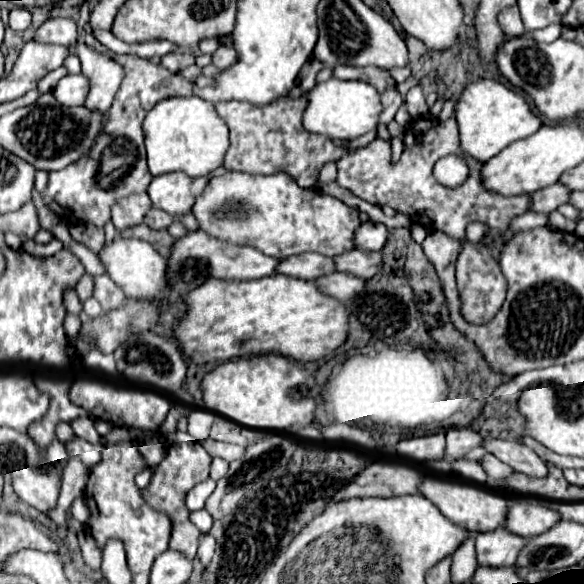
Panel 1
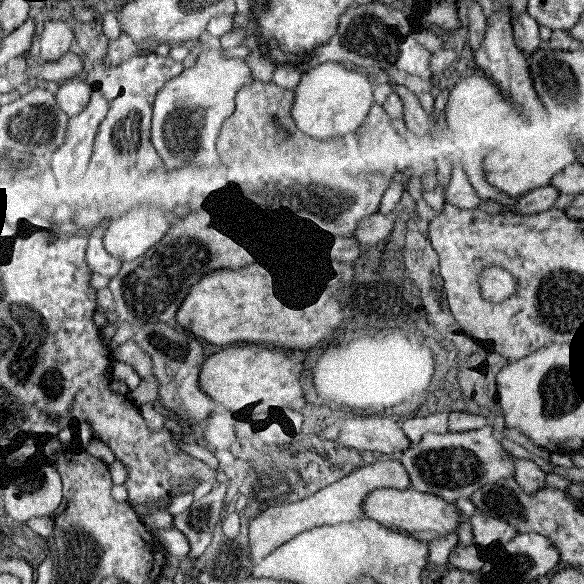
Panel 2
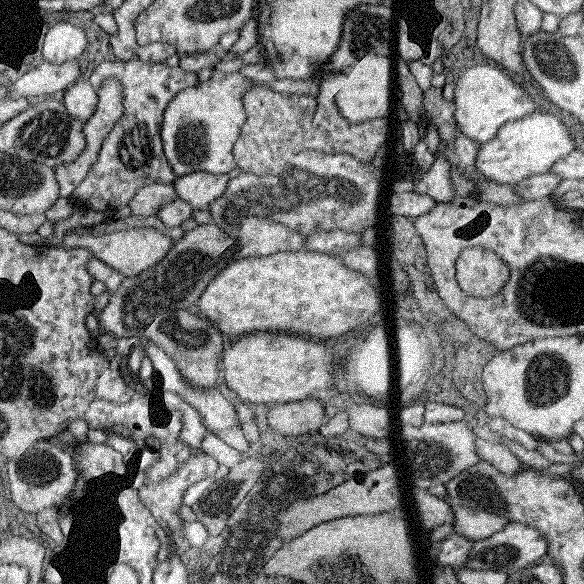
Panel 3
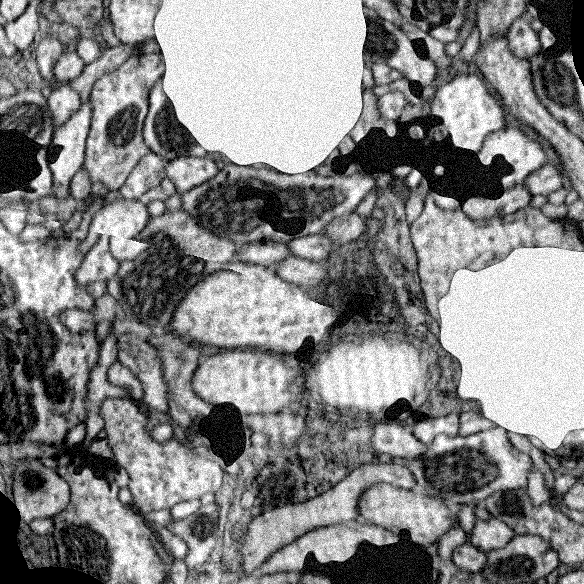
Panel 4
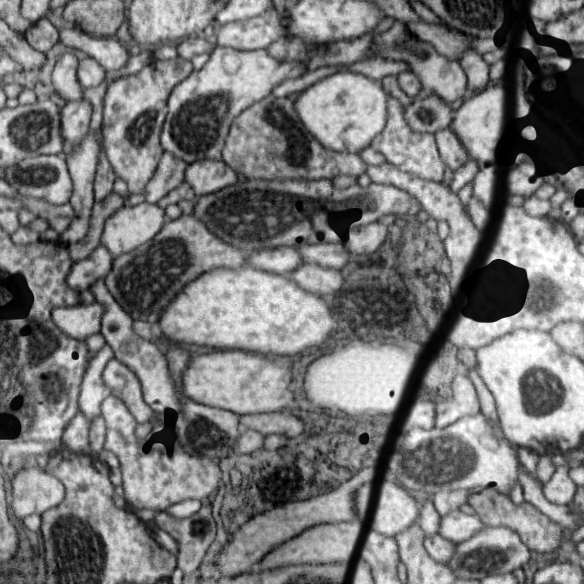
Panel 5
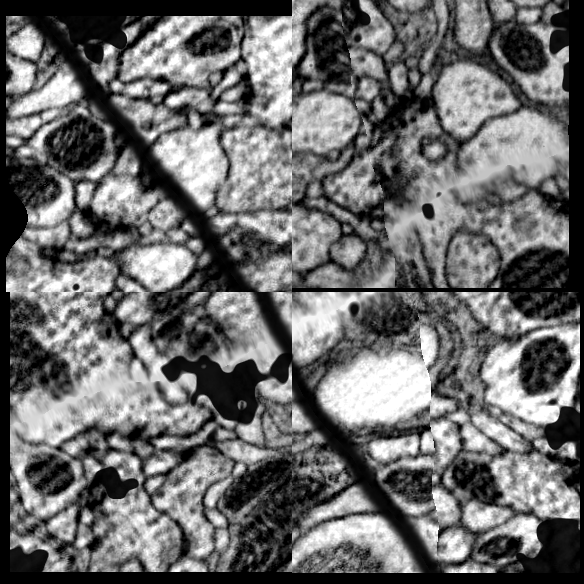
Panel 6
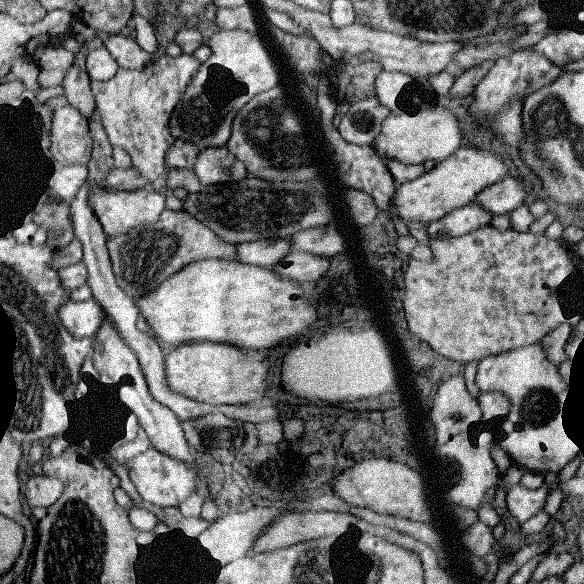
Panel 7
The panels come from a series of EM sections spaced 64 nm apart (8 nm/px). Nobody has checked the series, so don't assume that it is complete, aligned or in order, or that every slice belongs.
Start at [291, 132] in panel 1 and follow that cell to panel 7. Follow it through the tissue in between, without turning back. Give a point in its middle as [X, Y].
[283, 149]

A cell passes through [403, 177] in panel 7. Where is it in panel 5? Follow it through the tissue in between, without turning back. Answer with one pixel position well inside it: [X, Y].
[449, 147]

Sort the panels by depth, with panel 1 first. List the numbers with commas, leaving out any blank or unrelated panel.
1, 6, 3, 2, 4, 5, 7

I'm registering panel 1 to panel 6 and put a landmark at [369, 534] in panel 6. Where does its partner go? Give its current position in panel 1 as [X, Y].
[364, 518]

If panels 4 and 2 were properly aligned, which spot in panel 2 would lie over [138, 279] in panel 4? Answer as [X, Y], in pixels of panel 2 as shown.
[134, 275]

